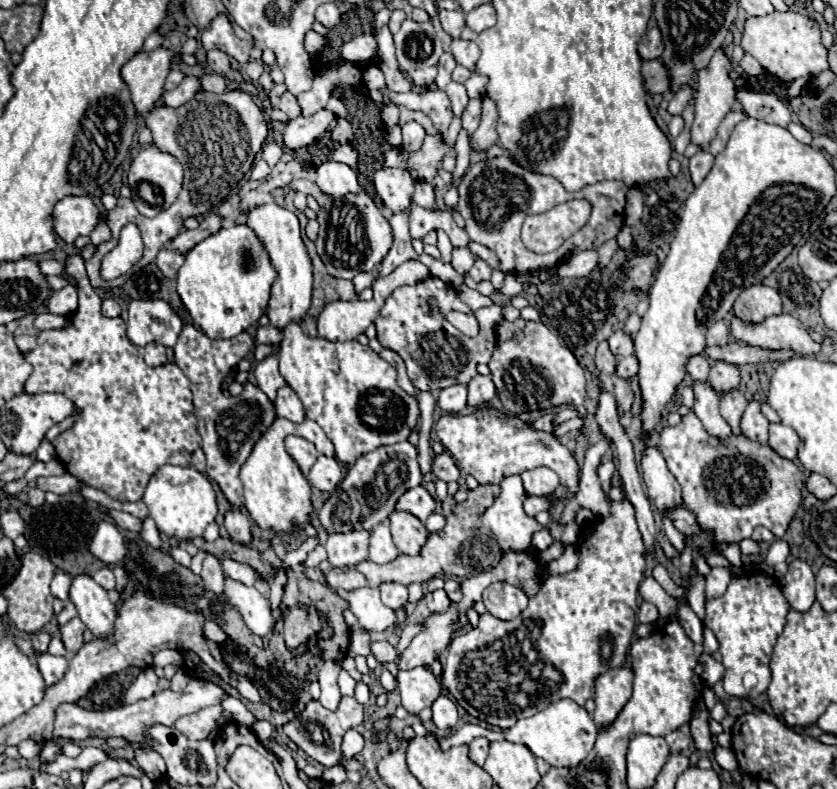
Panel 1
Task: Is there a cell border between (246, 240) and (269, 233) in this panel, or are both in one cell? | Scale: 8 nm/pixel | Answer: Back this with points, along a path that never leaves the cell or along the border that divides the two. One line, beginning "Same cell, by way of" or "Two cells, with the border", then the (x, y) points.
Two cells, with the border (247, 225), (256, 233), (261, 243), (264, 243), (265, 251), (268, 251), (269, 259), (276, 269), (277, 278), (270, 290)

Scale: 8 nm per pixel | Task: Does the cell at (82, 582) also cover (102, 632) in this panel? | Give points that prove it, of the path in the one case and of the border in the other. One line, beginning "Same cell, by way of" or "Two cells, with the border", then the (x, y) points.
Same cell, by way of (92, 605)

